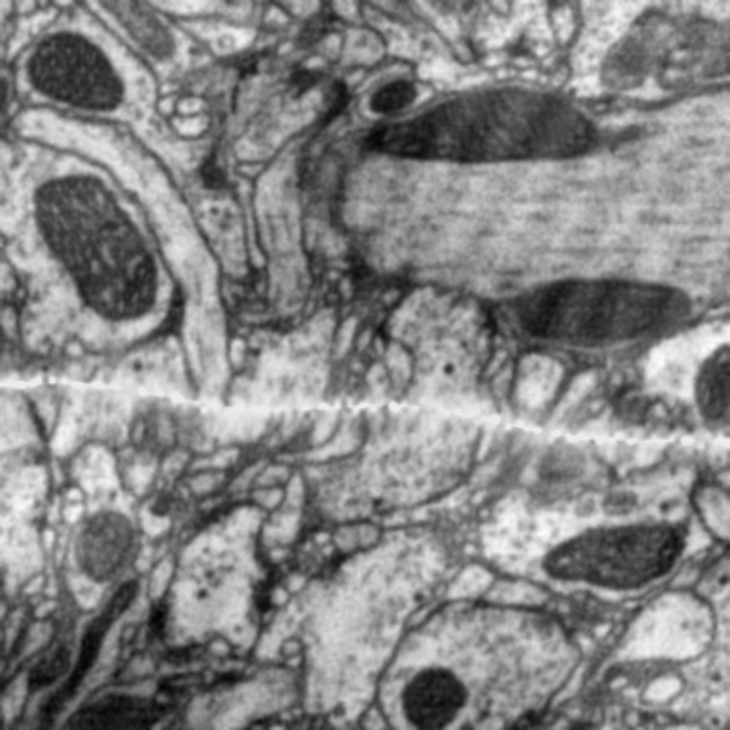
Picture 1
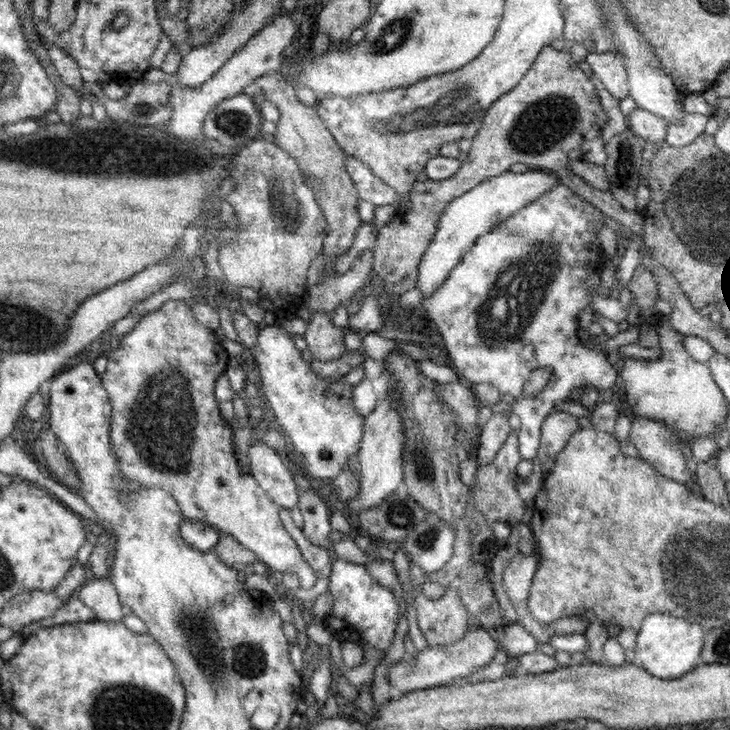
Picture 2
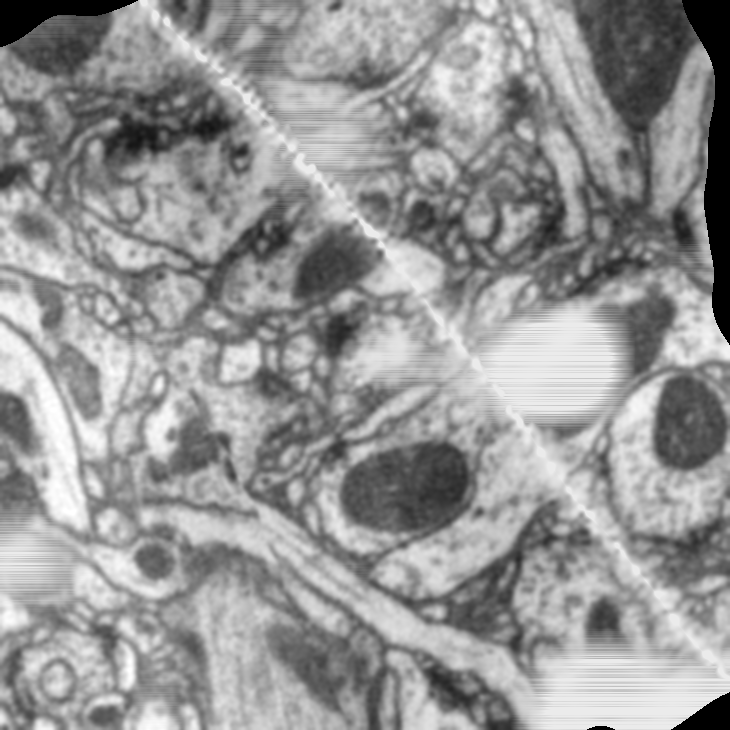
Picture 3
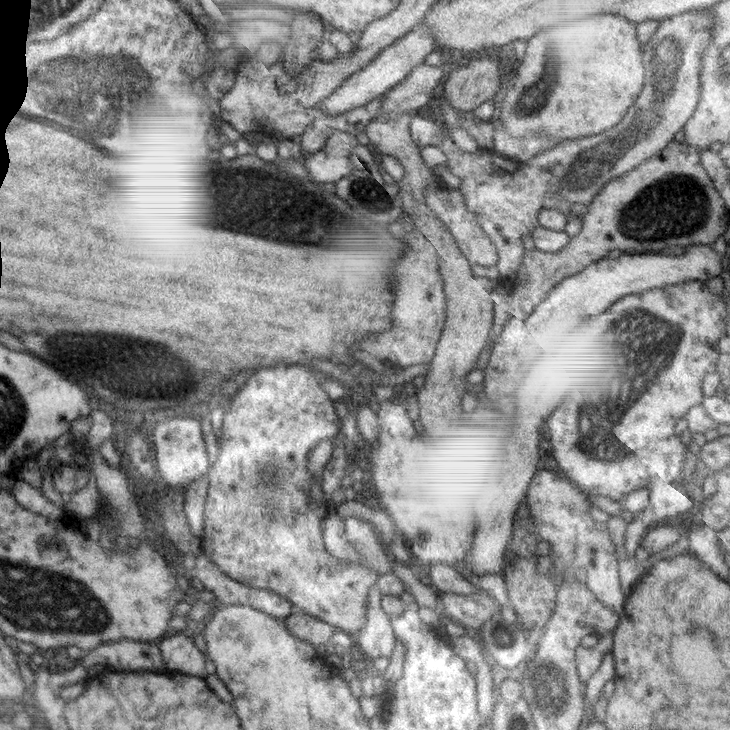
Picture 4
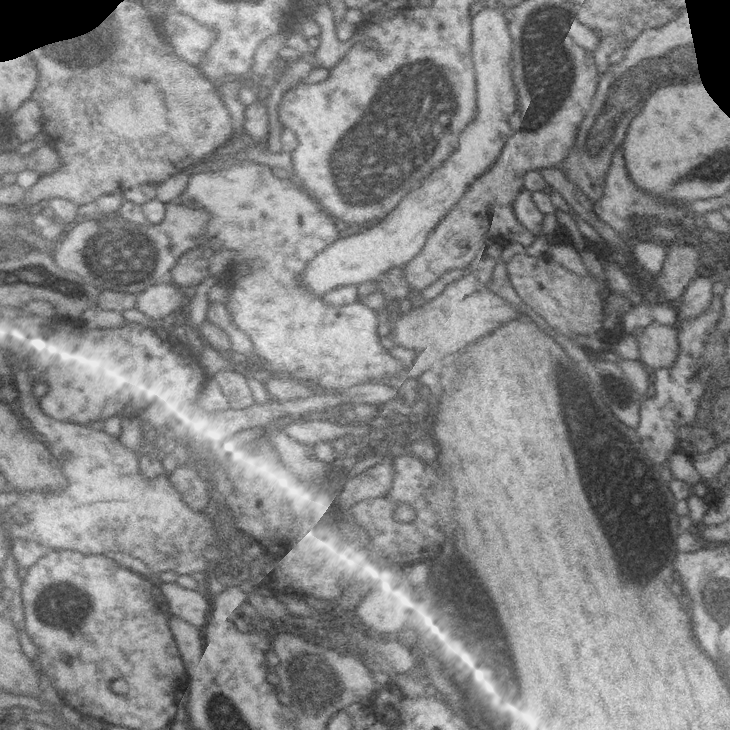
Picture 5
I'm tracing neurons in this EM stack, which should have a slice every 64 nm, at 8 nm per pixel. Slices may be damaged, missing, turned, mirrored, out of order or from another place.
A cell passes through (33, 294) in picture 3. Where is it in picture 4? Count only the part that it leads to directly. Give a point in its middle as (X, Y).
(507, 195)

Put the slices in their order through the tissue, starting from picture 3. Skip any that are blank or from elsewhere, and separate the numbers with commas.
3, 2, 4, 1, 5

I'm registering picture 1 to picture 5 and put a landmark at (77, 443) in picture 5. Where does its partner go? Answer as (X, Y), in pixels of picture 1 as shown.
(282, 634)

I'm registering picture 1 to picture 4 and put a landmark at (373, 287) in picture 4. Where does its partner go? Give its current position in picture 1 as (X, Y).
(374, 187)

